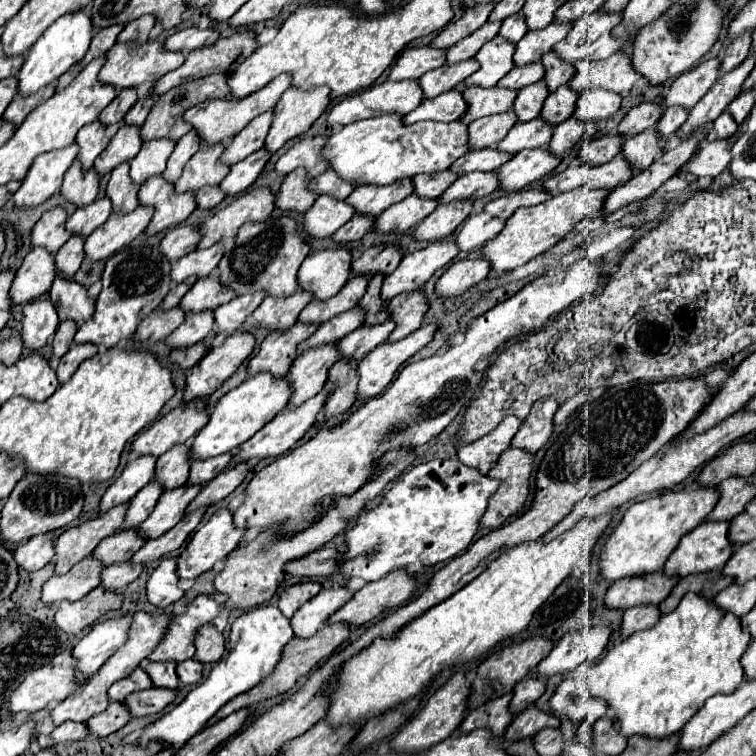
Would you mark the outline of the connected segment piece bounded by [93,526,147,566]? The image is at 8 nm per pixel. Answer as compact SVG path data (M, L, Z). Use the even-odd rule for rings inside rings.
M133 526L129 530L121 530L115 532L113 536L109 536L107 540L103 540L93 554L99 554L99 558L103 558L103 562L107 562L107 566L115 564L115 562L127 562L131 560L131 556L145 544L147 540L143 540L143 536L139 534L139 526Z

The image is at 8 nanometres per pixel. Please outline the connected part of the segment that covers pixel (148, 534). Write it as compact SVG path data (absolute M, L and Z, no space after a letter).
M185 484L173 490L165 490L155 512L141 524L141 534L145 538L155 538L173 528L183 518L189 502L199 494L201 488L201 484Z

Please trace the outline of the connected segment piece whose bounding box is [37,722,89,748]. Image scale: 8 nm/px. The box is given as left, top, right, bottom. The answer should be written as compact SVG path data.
M65 722L61 726L57 726L49 736L37 736L37 742L41 748L51 748L63 742L77 742L77 740L85 740L87 728L83 722Z

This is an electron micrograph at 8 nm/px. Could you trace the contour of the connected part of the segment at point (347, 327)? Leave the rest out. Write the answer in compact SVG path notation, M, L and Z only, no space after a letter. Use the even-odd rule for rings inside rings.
M355 306L335 318L331 318L329 322L325 322L323 326L319 326L319 330L307 340L309 348L315 348L319 344L327 344L327 342L335 342L343 336L347 336L351 330L359 328L365 322L365 310L361 306Z

